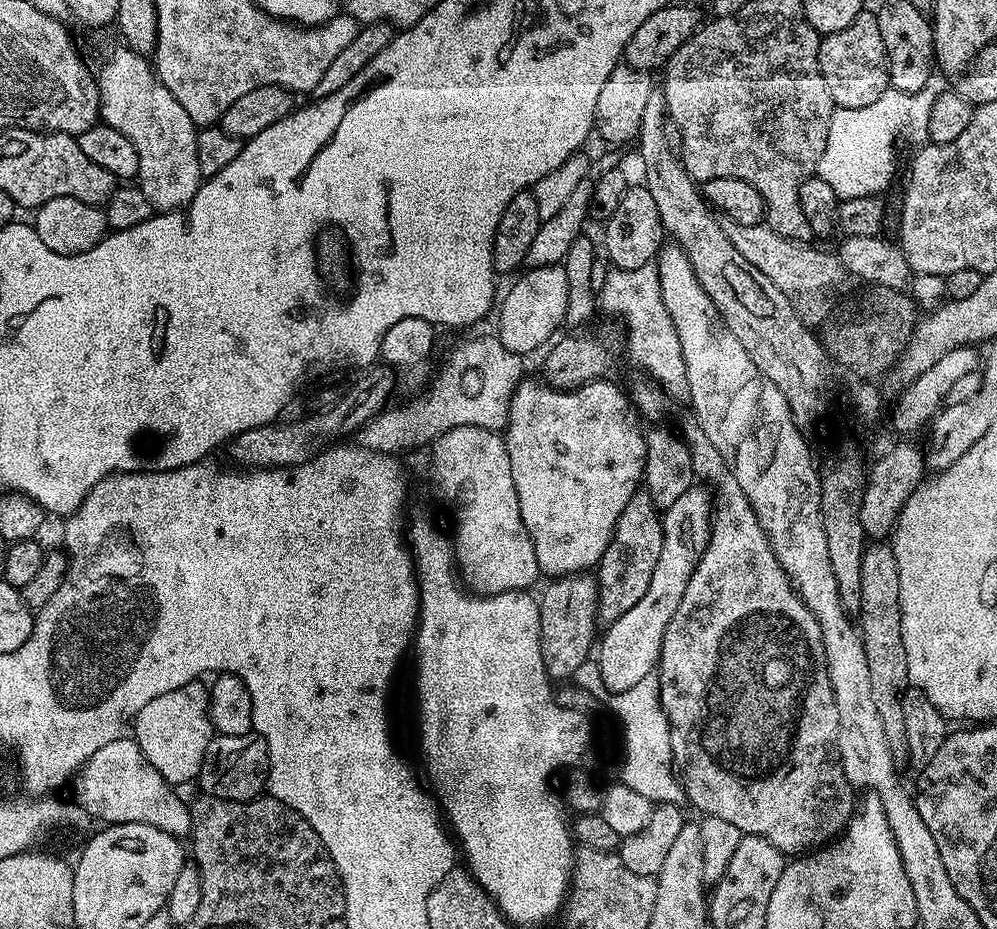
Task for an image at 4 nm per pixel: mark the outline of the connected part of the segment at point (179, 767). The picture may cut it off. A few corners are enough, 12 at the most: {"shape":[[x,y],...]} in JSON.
{"shape":[[200,680],[146,702],[132,723],[173,786],[199,777],[216,735]]}

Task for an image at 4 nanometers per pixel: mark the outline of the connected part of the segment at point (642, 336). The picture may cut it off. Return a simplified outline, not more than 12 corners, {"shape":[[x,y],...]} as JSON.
{"shape":[[655,263],[615,269],[598,304],[628,327],[628,356],[688,400],[682,344]]}

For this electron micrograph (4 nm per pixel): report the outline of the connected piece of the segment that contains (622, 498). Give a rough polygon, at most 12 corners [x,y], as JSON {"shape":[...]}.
{"shape":[[521,379],[506,454],[545,577],[595,569],[644,479],[611,379]]}

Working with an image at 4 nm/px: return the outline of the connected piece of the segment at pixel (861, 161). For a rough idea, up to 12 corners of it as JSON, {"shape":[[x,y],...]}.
{"shape":[[949,77],[833,109],[816,174],[840,200],[883,193],[898,132],[925,133]]}

